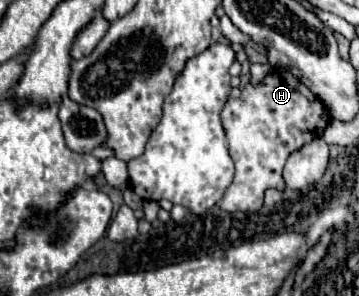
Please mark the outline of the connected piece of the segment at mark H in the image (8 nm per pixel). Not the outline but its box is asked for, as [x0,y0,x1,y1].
[221,69,327,211]

